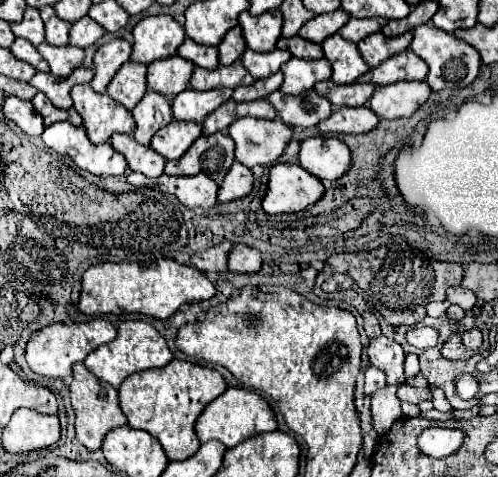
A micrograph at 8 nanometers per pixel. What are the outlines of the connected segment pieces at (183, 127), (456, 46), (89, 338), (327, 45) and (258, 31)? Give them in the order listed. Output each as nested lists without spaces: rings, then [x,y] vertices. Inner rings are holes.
[[[172,120],[168,126],[160,128],[154,134],[150,146],[166,160],[178,160],[200,136],[202,136],[202,124]]]
[[[422,24],[418,28],[414,28],[414,40],[410,44],[410,50],[418,56],[424,58],[424,62],[428,62],[428,78],[426,82],[430,84],[430,88],[434,92],[440,92],[444,88],[464,88],[468,84],[474,82],[474,78],[478,76],[480,72],[480,54],[478,50],[474,50],[470,44],[466,42],[460,42],[454,34],[448,34],[432,24]]]
[[[94,318],[82,324],[50,324],[38,332],[34,332],[26,344],[26,362],[32,372],[50,376],[50,378],[66,378],[72,374],[72,364],[84,362],[84,358],[102,344],[108,344],[116,338],[116,328],[104,320]]]
[[[334,34],[332,38],[326,38],[322,42],[324,56],[332,64],[332,80],[336,84],[352,84],[358,76],[370,70],[370,66],[364,62],[364,58],[358,52],[358,46],[354,42],[344,40],[340,34]]]
[[[270,10],[260,16],[250,16],[248,12],[242,12],[238,22],[244,30],[244,38],[250,50],[270,52],[276,48],[276,42],[282,30],[282,12],[280,10]]]

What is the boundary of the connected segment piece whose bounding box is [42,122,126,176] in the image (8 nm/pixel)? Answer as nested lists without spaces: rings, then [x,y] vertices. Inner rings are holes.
[[[54,122],[42,134],[48,148],[58,154],[70,156],[74,164],[96,176],[120,176],[126,170],[126,158],[118,154],[110,144],[94,146],[84,128],[76,128],[70,122]]]

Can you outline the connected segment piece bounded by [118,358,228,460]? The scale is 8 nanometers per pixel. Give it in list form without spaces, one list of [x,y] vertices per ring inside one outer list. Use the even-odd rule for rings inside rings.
[[[174,358],[162,368],[150,368],[128,376],[118,392],[120,408],[126,414],[128,424],[132,428],[146,430],[156,440],[160,440],[170,460],[186,460],[200,448],[200,440],[194,432],[196,418],[202,414],[206,404],[224,394],[226,388],[228,384],[220,376],[220,372]]]

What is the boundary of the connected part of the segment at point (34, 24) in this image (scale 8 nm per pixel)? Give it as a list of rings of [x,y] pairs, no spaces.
[[[28,8],[24,14],[24,20],[18,24],[12,24],[12,32],[14,32],[14,36],[30,40],[34,46],[38,46],[46,40],[44,38],[44,22],[36,8]]]

